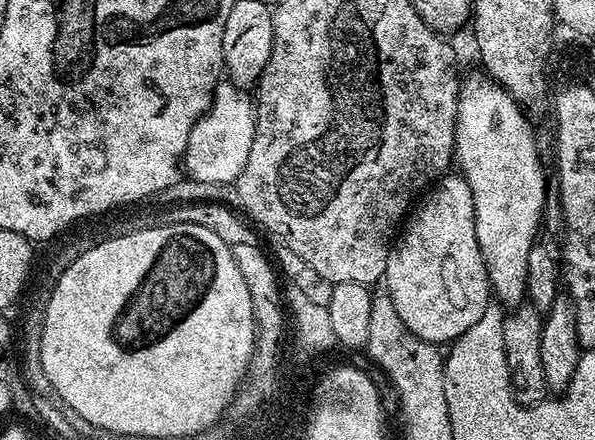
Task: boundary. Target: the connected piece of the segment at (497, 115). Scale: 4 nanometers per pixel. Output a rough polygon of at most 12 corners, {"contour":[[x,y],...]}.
{"contour":[[460,86],[455,164],[495,300],[516,307],[546,217],[529,114]]}

